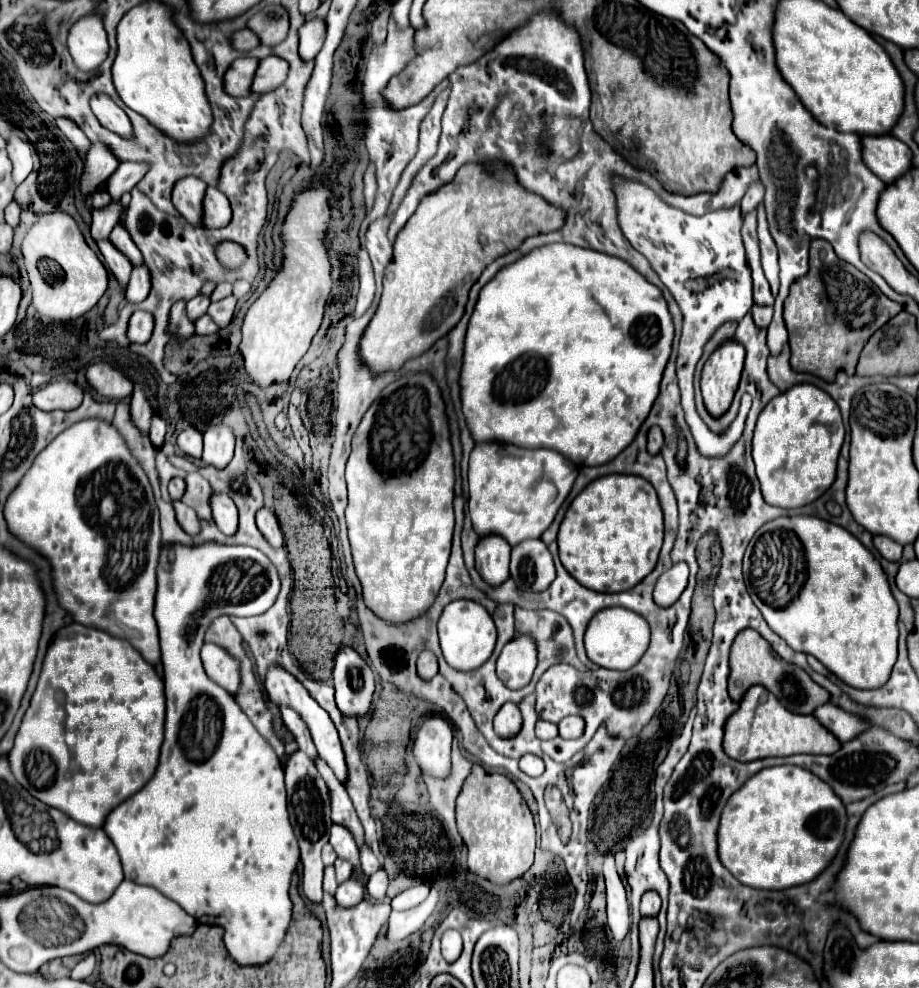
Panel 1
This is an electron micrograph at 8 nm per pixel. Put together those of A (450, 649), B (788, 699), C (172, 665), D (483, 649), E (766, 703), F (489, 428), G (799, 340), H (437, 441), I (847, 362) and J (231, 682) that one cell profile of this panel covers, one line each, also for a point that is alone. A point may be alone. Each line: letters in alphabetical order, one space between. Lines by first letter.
A D
B
C
E
F
G I
H
J

